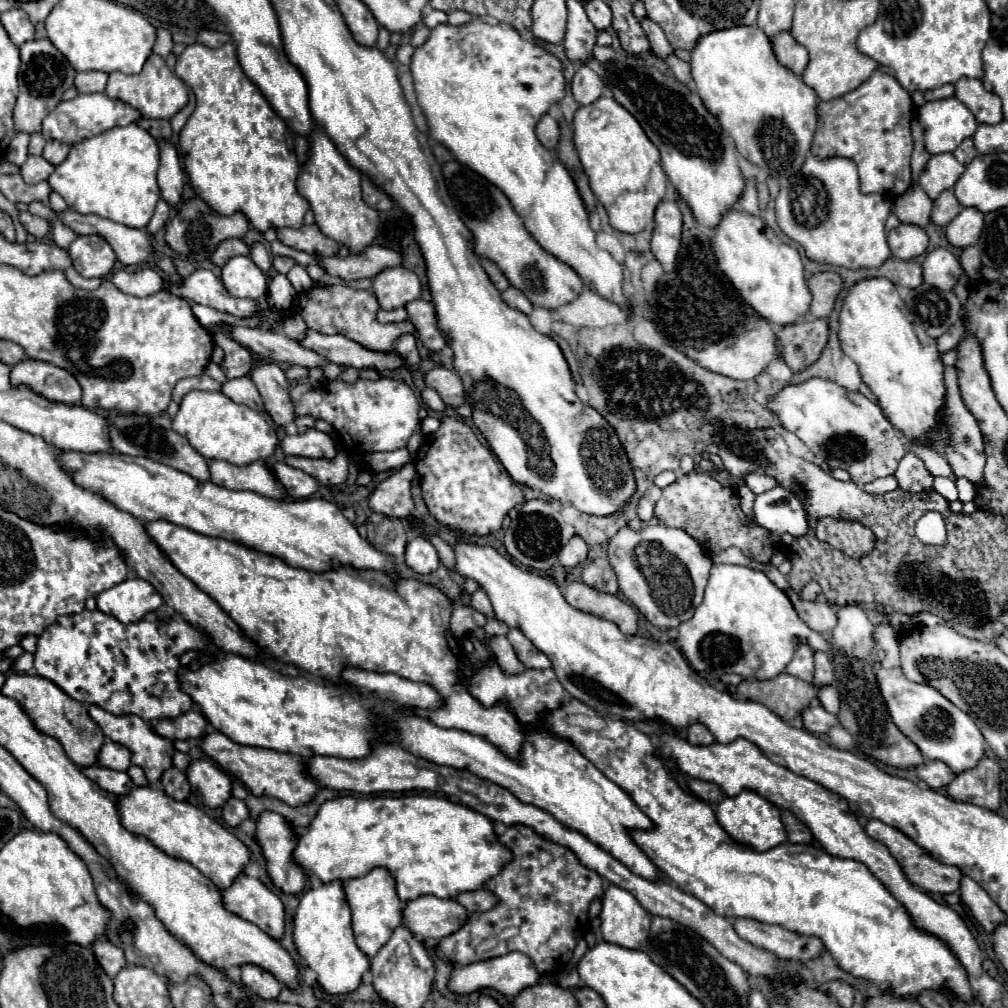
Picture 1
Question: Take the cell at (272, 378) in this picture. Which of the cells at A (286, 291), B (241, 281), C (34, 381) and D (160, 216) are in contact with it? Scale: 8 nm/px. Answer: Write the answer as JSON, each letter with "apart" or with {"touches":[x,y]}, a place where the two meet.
{"A":"apart","B":"apart","C":"apart","D":"apart"}

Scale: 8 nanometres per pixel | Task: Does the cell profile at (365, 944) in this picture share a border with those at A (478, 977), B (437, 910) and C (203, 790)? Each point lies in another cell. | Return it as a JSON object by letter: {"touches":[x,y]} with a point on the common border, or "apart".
{"A":"apart","B":{"touches":[402,914]},"C":"apart"}

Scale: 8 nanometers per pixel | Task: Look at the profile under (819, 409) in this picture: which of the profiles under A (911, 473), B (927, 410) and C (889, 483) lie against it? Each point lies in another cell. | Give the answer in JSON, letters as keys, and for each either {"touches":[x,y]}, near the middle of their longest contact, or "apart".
{"A":{"touches":[899,462]},"B":{"touches":[890,421]},"C":{"touches":[877,478]}}

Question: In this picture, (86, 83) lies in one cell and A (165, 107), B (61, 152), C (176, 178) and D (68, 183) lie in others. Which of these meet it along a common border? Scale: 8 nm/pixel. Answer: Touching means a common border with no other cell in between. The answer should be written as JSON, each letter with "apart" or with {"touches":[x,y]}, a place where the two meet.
{"A":{"touches":[106,83]},"B":"apart","C":"apart","D":"apart"}

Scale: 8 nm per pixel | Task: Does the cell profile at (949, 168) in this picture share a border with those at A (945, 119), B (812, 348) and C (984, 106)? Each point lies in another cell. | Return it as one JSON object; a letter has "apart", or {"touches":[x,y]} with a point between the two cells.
{"A":{"touches":[942,153]},"B":"apart","C":"apart"}

